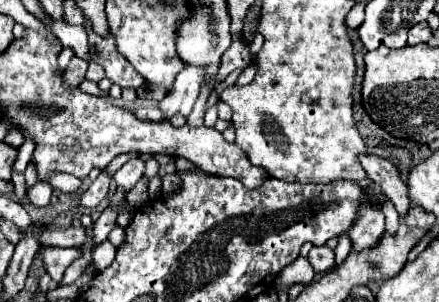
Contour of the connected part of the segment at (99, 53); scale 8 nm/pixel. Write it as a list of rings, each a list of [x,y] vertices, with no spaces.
[[[87,29],[87,37],[89,37],[89,63],[99,63],[105,69],[107,79],[111,79],[121,89],[127,87],[139,89],[145,83],[145,79],[135,71],[129,59],[117,51],[113,33],[101,37],[93,29]]]

